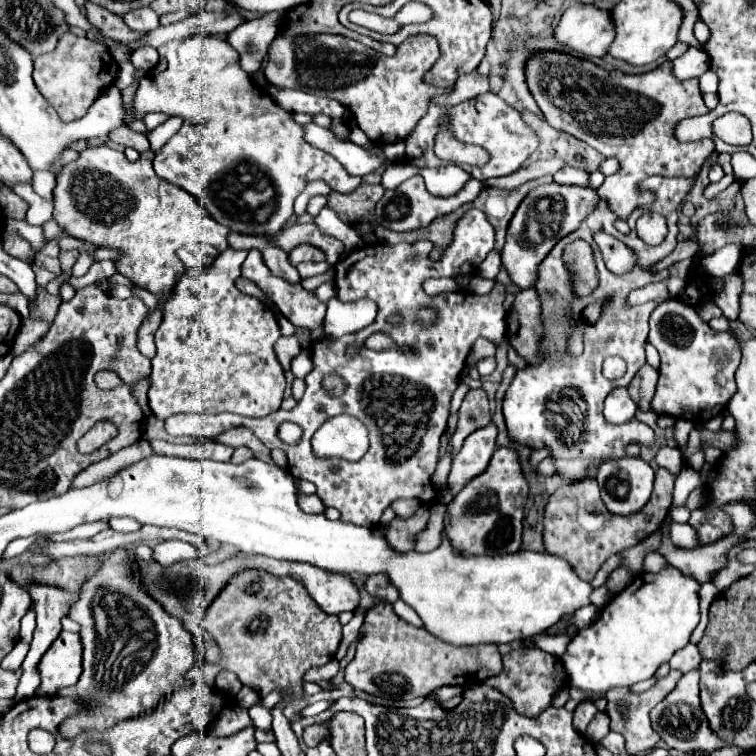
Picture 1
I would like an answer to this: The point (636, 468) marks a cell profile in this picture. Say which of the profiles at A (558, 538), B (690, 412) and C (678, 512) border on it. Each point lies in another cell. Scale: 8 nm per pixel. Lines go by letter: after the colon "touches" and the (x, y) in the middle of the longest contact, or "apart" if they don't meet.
A: touches (619, 513)
B: apart
C: apart

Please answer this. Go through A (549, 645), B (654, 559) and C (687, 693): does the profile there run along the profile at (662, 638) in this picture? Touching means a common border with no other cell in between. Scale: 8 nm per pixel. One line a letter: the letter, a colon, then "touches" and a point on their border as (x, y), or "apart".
A: touches (566, 647)
B: touches (657, 569)
C: apart

